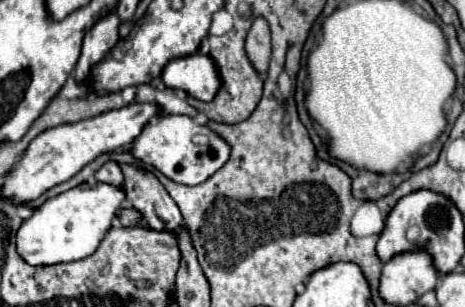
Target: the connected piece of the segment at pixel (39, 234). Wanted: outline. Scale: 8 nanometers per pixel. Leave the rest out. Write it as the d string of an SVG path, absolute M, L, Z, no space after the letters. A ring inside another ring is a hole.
M88 181L48 199L16 231L18 255L32 267L58 265L92 255L110 229L110 223L118 213L124 197L126 193L120 187Z

